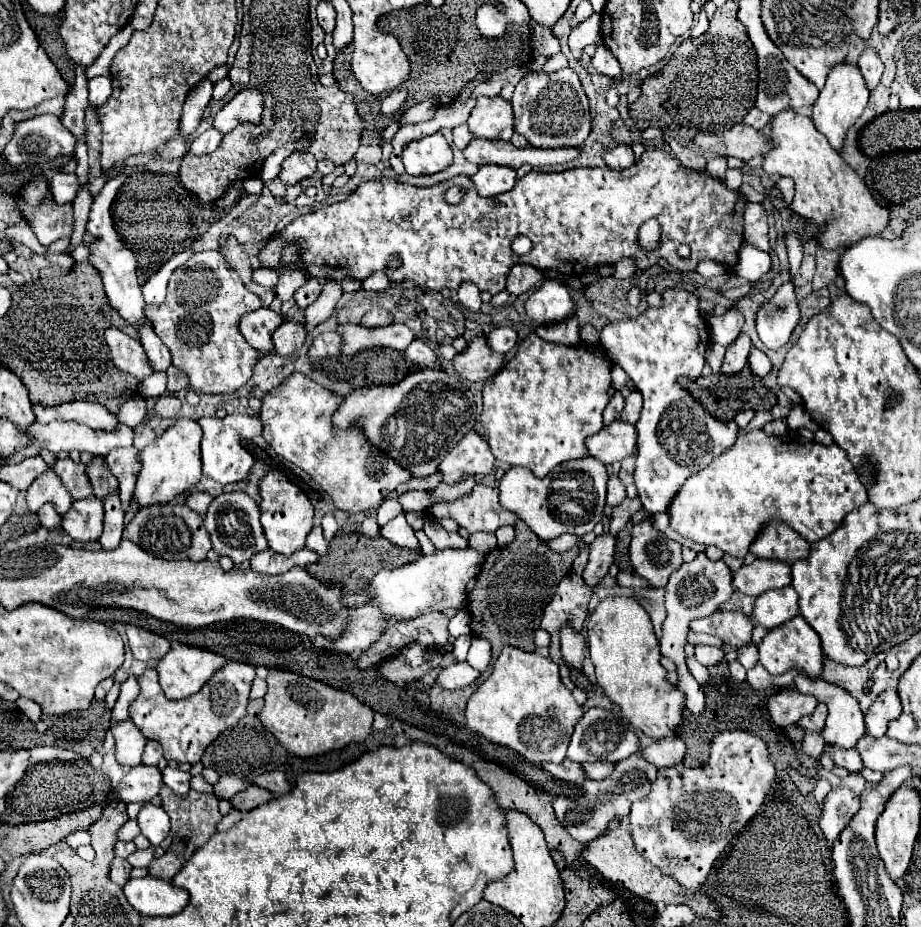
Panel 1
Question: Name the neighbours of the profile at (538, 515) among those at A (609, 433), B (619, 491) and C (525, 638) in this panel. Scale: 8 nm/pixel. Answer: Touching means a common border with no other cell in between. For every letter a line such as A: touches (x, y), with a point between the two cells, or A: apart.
A: touches (598, 459)
B: touches (606, 490)
C: touches (532, 530)

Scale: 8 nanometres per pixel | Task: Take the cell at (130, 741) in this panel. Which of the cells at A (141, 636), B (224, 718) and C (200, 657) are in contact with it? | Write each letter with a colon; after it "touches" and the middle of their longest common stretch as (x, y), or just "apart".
A: apart
B: touches (138, 728)
C: apart

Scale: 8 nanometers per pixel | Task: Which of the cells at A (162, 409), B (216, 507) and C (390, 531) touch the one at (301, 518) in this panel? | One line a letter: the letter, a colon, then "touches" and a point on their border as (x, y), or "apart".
A: apart
B: touches (262, 526)
C: apart

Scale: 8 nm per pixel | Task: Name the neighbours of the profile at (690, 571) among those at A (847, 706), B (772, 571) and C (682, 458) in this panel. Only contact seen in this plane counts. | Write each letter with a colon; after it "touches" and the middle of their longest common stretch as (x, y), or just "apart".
A: apart
B: touches (732, 583)
C: apart

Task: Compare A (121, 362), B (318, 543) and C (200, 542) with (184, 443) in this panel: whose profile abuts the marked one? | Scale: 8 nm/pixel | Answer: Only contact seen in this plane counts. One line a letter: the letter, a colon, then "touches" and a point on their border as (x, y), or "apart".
A: apart
B: apart
C: touches (154, 504)

